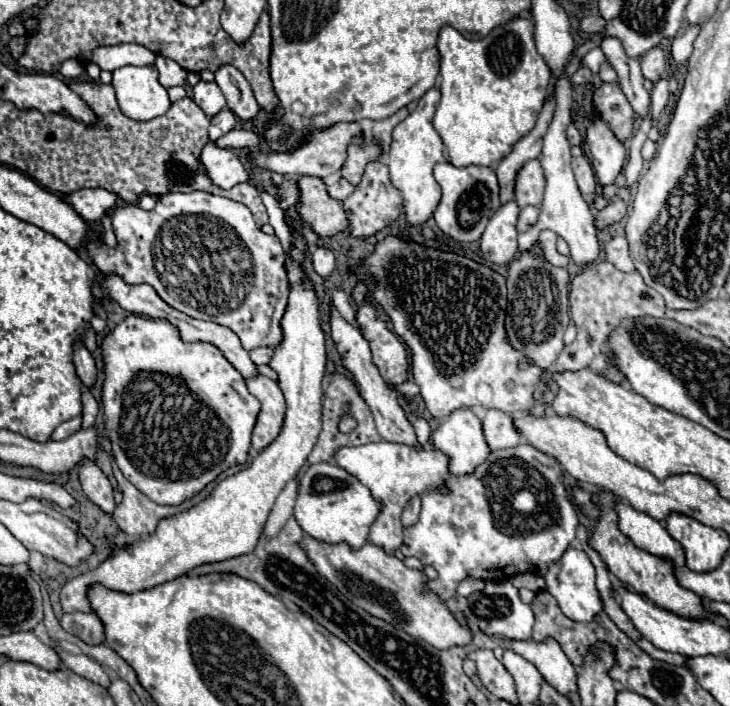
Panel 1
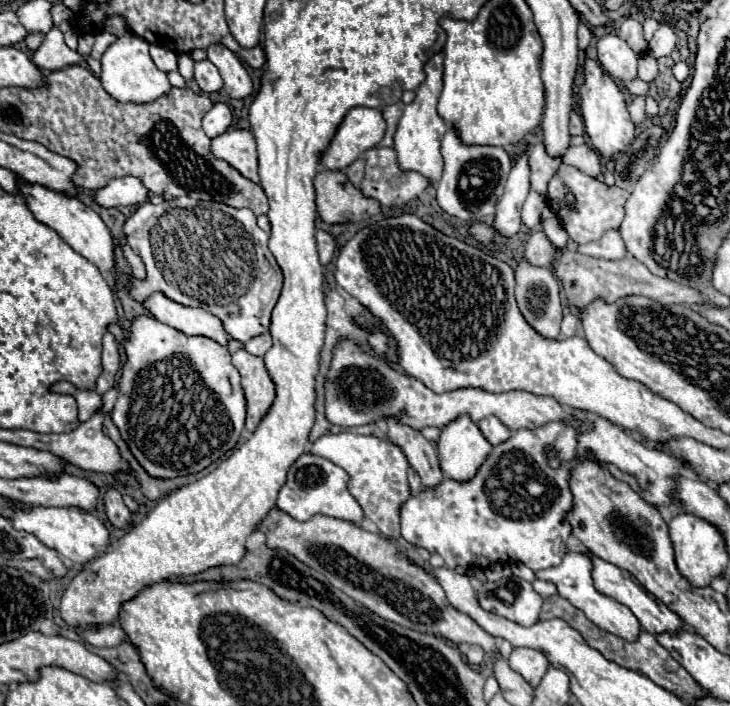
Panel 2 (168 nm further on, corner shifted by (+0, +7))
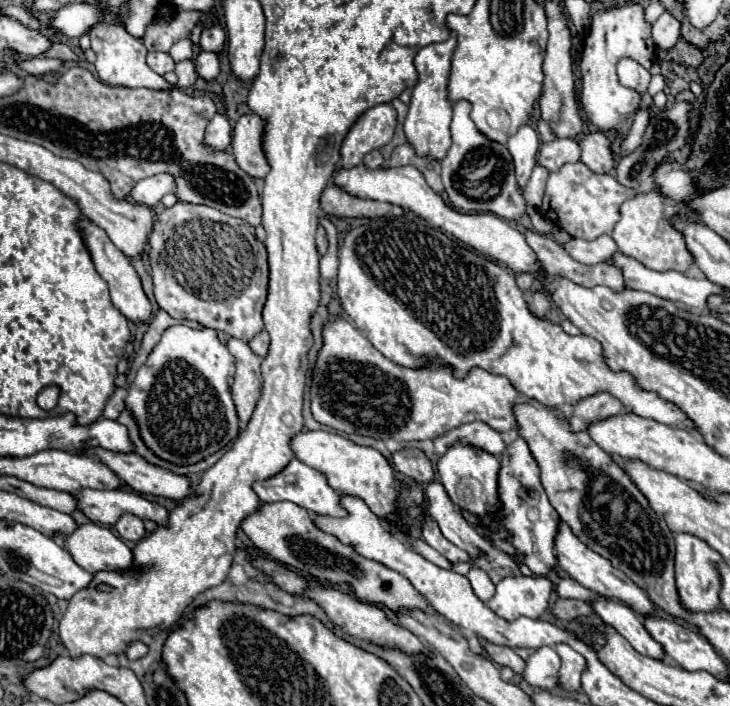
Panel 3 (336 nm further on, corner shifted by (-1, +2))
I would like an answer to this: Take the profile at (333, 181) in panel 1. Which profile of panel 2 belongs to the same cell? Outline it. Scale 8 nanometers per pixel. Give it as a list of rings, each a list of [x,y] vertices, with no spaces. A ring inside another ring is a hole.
[[[355,160],[355,162],[353,162],[351,166],[347,166],[343,172],[347,174],[347,178],[349,178],[355,186],[359,186],[361,180],[363,180],[363,174],[365,174],[365,160]]]

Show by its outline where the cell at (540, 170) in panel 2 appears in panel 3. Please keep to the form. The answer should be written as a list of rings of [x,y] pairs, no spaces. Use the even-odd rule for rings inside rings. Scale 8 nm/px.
[[[556,139],[544,143],[538,153],[538,165],[548,169],[550,173],[558,171],[566,163],[576,163],[580,159],[580,147],[574,139]]]

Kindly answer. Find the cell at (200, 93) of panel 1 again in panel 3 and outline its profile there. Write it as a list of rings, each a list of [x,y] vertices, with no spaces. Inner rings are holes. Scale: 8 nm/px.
[[[200,51],[196,57],[194,57],[194,65],[196,65],[196,73],[202,81],[206,83],[212,83],[218,73],[220,73],[220,63],[218,63],[218,55],[216,53],[206,53],[206,51]]]

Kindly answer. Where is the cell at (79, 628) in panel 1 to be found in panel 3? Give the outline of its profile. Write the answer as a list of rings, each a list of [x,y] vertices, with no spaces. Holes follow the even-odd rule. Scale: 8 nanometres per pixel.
[[[134,641],[126,647],[126,657],[128,659],[140,659],[140,657],[144,657],[144,653],[148,653],[148,647],[140,641]]]

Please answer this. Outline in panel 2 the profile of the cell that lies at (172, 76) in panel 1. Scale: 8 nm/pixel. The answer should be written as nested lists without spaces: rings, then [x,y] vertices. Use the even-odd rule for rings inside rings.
[[[151,44],[151,58],[153,58],[155,66],[163,72],[177,70],[177,56],[169,48],[163,48],[159,44]]]

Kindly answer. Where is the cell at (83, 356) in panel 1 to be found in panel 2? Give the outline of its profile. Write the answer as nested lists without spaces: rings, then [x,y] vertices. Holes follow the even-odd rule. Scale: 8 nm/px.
[[[61,384],[61,386],[65,386],[65,390],[77,398],[77,404],[79,404],[79,420],[81,422],[89,420],[95,412],[99,412],[103,408],[103,400],[101,400],[101,396],[97,392],[77,390],[71,384]]]

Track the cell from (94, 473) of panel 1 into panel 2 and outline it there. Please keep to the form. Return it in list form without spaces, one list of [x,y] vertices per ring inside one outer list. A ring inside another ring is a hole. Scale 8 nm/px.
[[[109,488],[105,492],[103,502],[105,502],[105,514],[115,528],[127,528],[131,524],[131,512],[123,504],[123,498],[115,488]]]

